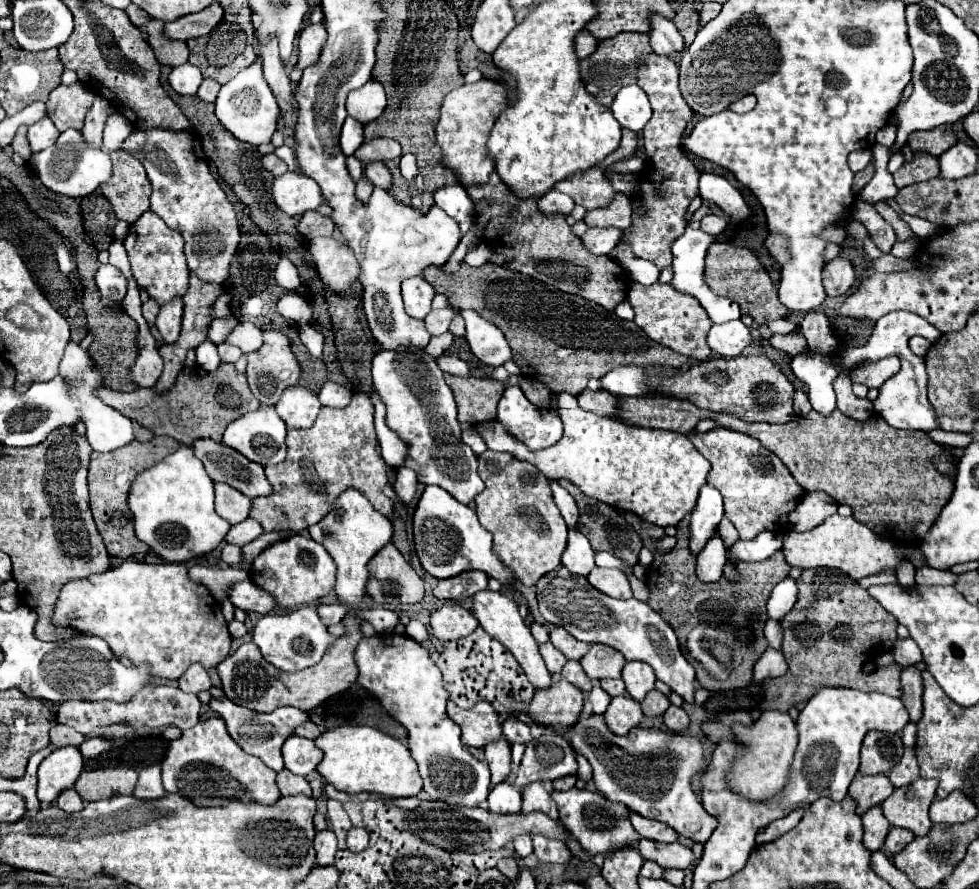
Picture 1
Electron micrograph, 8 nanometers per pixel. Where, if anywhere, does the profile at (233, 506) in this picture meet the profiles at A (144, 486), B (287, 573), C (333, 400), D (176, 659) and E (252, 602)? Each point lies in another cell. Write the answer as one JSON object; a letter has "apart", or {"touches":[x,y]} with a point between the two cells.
{"A":{"touches":[215,509]},"B":"apart","C":"apart","D":"apart","E":"apart"}

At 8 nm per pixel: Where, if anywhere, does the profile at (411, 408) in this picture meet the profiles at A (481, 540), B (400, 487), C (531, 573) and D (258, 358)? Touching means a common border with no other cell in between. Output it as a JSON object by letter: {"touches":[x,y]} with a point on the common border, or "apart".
{"A":{"touches":[449,493]},"B":{"touches":[413,470]},"C":{"touches":[480,477]},"D":"apart"}

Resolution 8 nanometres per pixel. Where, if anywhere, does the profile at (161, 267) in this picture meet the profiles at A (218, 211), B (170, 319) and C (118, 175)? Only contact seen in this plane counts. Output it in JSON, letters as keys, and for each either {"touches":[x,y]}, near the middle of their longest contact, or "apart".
{"A":{"touches":[177,232]},"B":{"touches":[170,300]},"C":{"touches":[139,217]}}

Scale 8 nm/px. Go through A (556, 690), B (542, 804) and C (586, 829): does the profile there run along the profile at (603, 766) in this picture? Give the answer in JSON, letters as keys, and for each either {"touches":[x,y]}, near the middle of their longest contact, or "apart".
{"A":{"touches":[573,725]},"B":"apart","C":{"touches":[612,800]}}

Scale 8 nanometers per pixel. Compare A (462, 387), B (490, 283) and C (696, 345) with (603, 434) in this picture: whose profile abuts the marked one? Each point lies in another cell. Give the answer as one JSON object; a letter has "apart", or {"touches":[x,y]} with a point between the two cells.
{"A":{"touches":[485,421]},"B":{"touches":[568,393]},"C":"apart"}

